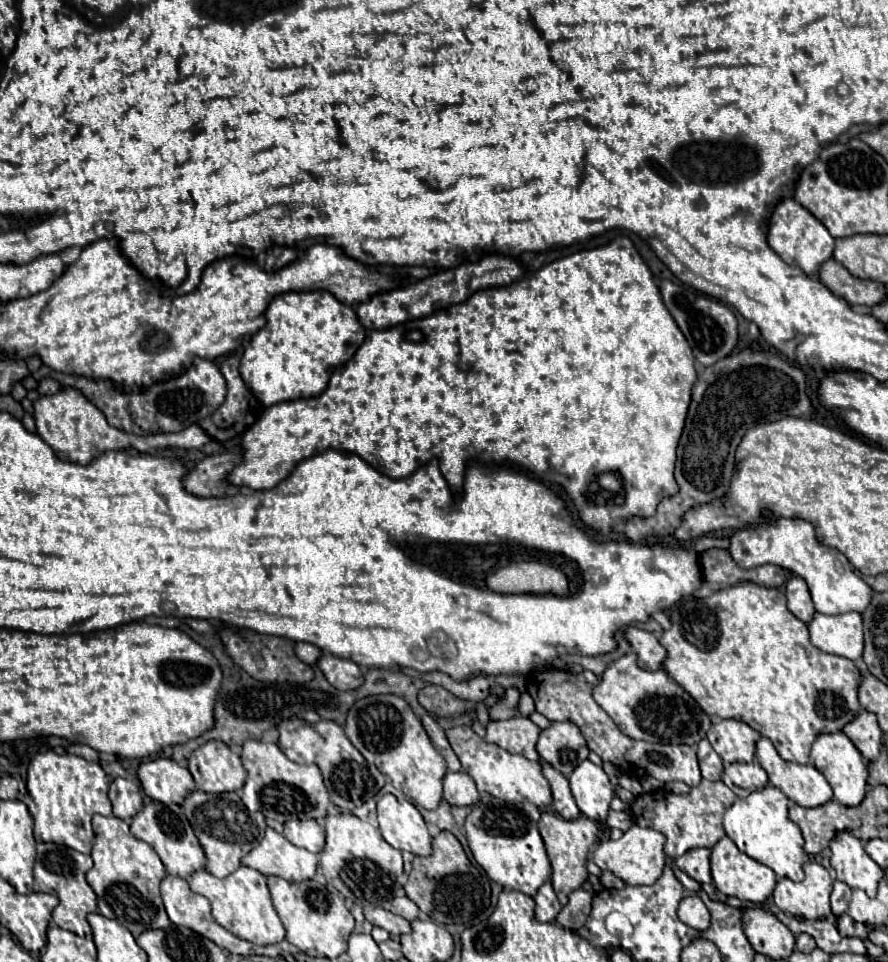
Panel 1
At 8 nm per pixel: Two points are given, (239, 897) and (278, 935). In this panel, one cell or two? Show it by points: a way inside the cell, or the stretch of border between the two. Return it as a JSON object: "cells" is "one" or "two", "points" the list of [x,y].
{"cells":"one","points":[[244,915],[260,928],[270,937]]}

